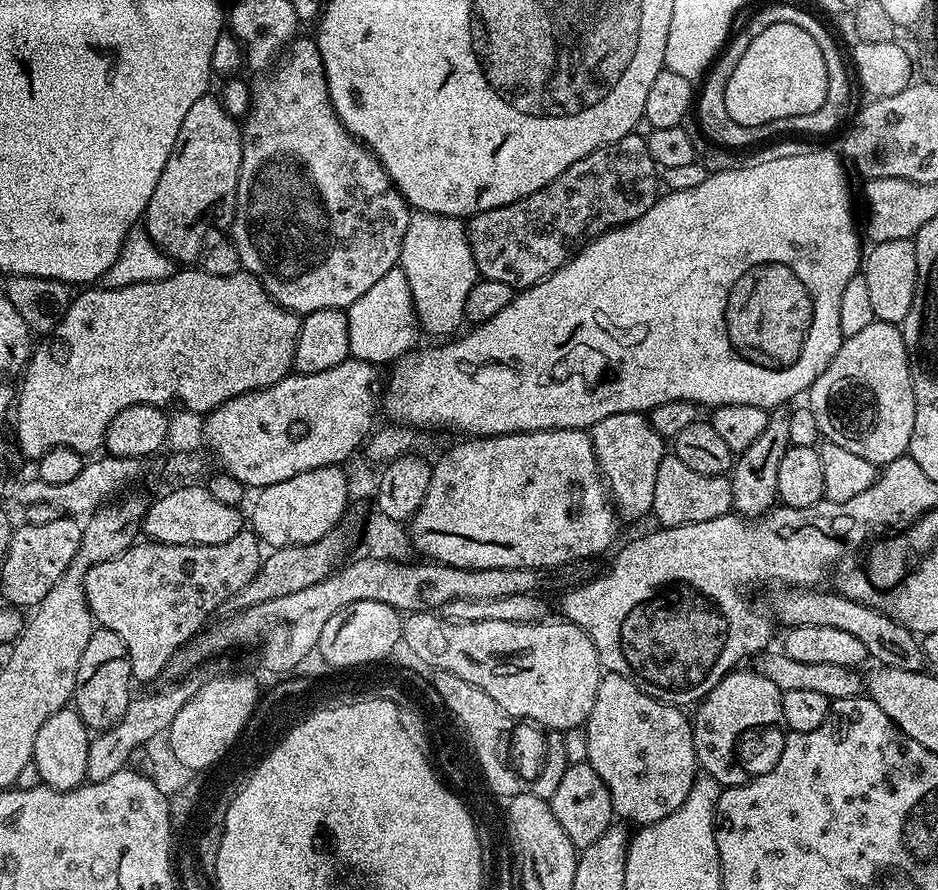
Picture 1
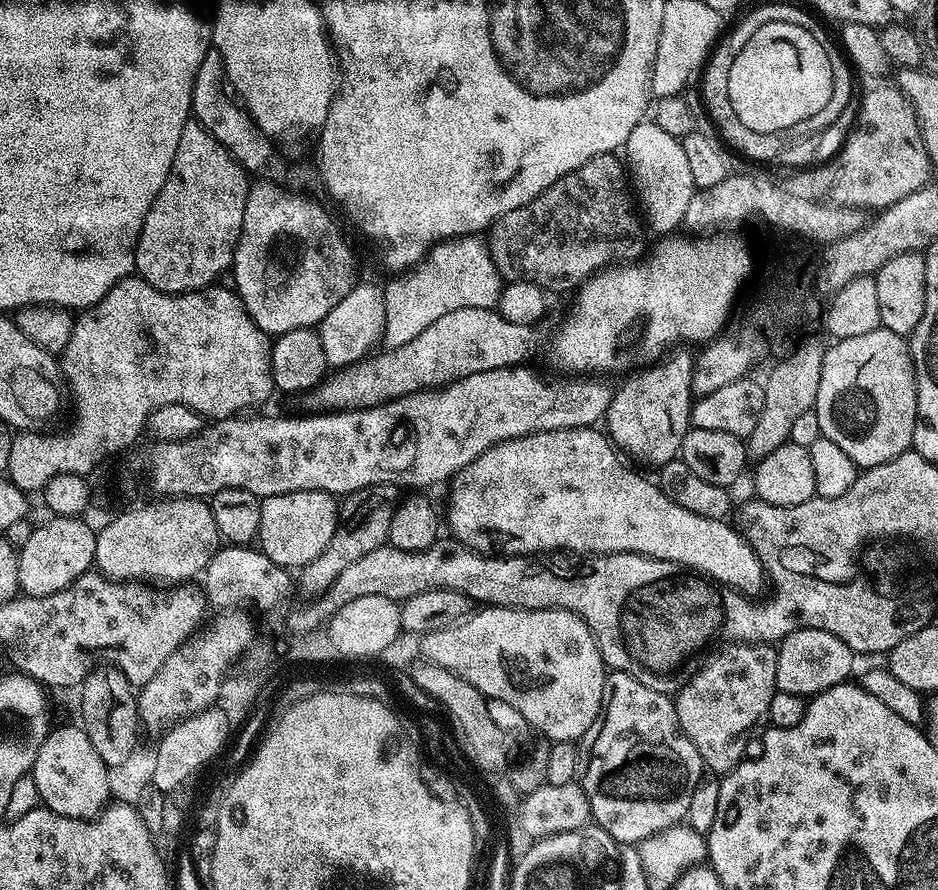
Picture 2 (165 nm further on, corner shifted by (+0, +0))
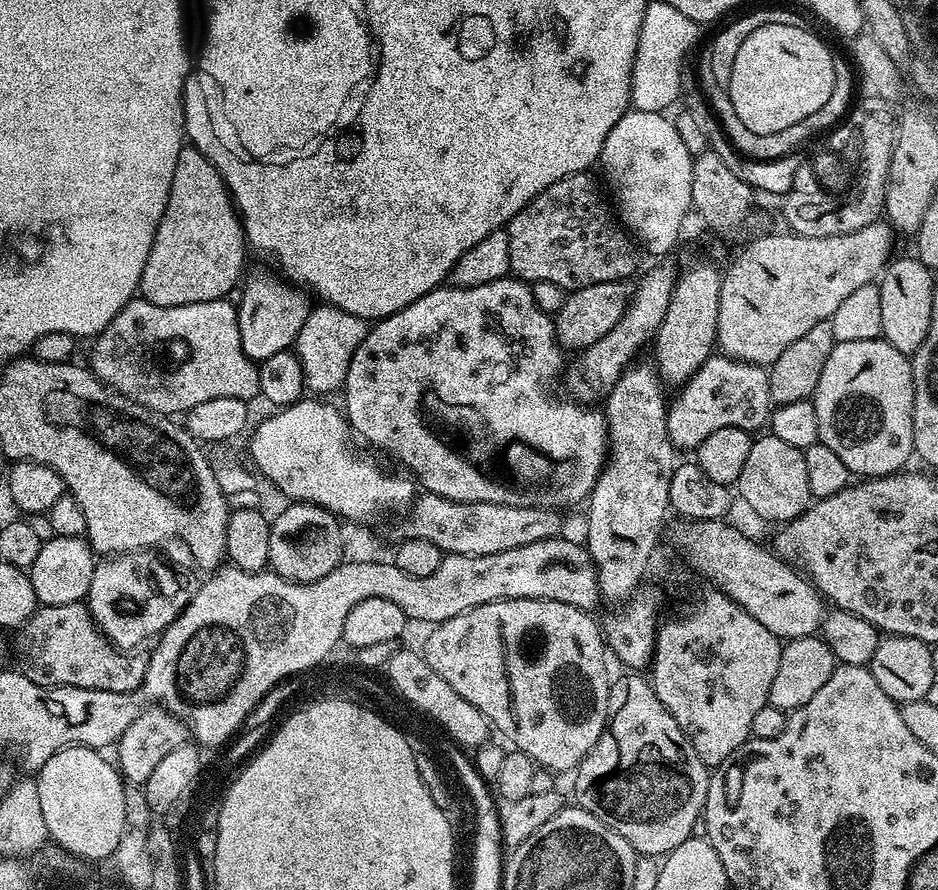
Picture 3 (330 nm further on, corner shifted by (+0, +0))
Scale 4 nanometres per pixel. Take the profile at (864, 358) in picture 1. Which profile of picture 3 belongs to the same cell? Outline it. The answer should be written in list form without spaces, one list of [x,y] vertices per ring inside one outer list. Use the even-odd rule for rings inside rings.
[[[881,338],[878,340],[867,340],[866,342],[842,342],[841,344],[835,344],[830,350],[830,358],[826,358],[826,366],[822,366],[822,378],[818,378],[818,386],[810,397],[814,410],[818,414],[819,443],[830,446],[830,450],[834,450],[834,454],[838,454],[838,458],[842,458],[842,462],[846,462],[849,473],[856,475],[857,472],[857,477],[879,478],[901,471],[907,465],[904,463],[910,458],[913,459],[914,456],[912,450],[912,439],[914,438],[912,415],[914,414],[915,389],[911,359],[903,356],[898,350],[894,350],[894,346],[890,346],[890,342],[886,342]]]

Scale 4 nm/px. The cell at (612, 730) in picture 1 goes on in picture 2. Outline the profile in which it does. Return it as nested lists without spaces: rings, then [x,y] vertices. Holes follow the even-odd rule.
[[[609,671],[604,677],[604,705],[600,708],[600,718],[586,730],[583,739],[592,740],[592,753],[588,756],[586,747],[578,747],[578,783],[590,802],[592,820],[605,828],[617,845],[639,845],[656,832],[673,828],[685,819],[683,816],[692,808],[700,775],[705,775],[706,769],[698,750],[694,750],[694,742],[690,742],[680,729],[672,696],[642,686],[638,678],[630,678],[625,672]]]

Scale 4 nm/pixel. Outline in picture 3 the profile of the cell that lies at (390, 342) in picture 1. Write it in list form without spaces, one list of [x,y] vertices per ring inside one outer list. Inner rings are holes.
[[[331,306],[313,307],[309,311],[306,322],[302,322],[302,330],[298,330],[298,338],[294,351],[304,375],[304,386],[312,394],[328,394],[343,389],[344,379],[348,373],[350,362],[354,358],[354,350],[368,333],[369,325],[354,314],[346,314],[346,310],[338,310]]]

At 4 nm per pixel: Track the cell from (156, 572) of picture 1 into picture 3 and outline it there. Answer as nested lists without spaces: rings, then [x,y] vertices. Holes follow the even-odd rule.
[[[87,603],[63,604],[50,606],[49,604],[37,607],[31,618],[18,629],[14,636],[14,660],[18,663],[18,670],[30,682],[43,688],[61,688],[74,686],[75,688],[97,688],[111,692],[135,693],[143,685],[145,657],[140,654],[125,654],[115,644],[110,644],[96,627],[92,616],[88,612]]]

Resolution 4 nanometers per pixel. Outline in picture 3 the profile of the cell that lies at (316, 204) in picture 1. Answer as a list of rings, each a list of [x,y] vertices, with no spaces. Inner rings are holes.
[[[276,276],[254,277],[248,285],[243,285],[244,293],[238,299],[236,317],[242,350],[257,362],[271,358],[273,354],[289,351],[295,345],[298,330],[302,330],[302,322],[306,322],[310,311],[309,293],[303,287]]]

